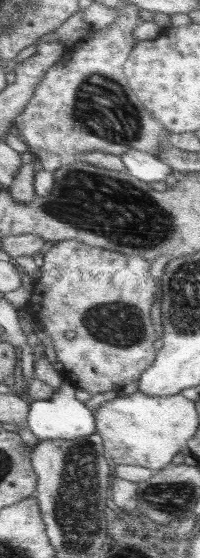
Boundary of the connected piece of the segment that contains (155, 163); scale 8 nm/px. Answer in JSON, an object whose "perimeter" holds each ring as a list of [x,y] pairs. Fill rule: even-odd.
{"perimeter":[[[129,149],[125,154],[119,156],[127,172],[149,184],[154,182],[163,182],[173,170],[167,163],[163,162],[157,156],[137,149]]]}

